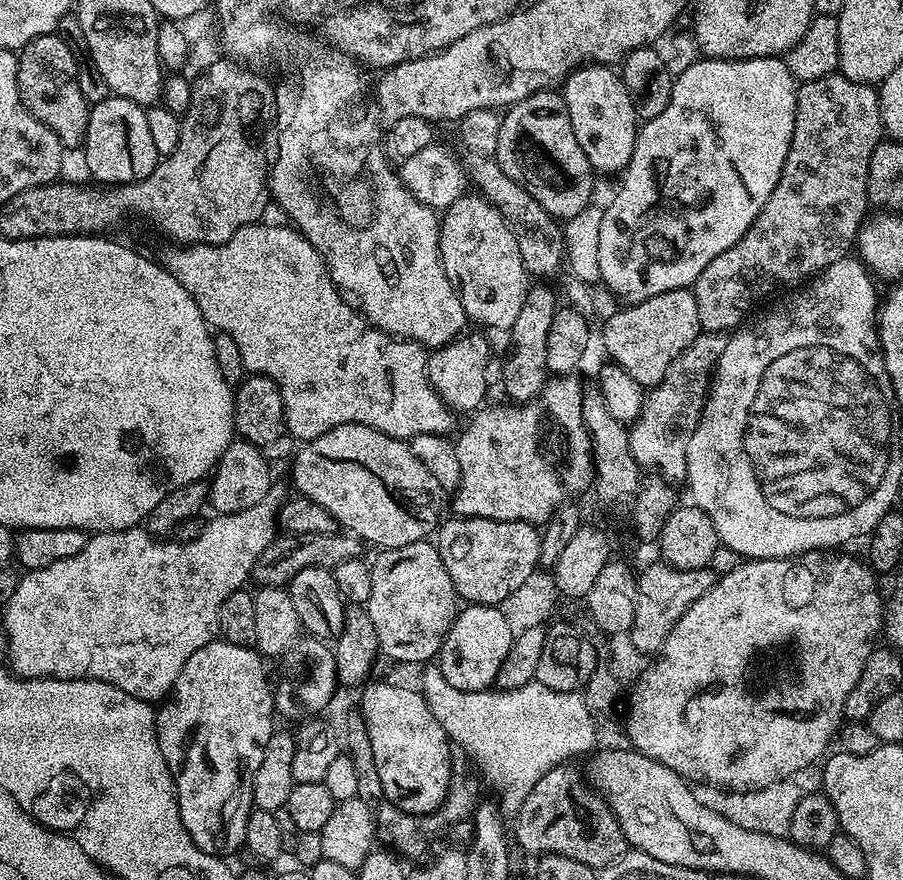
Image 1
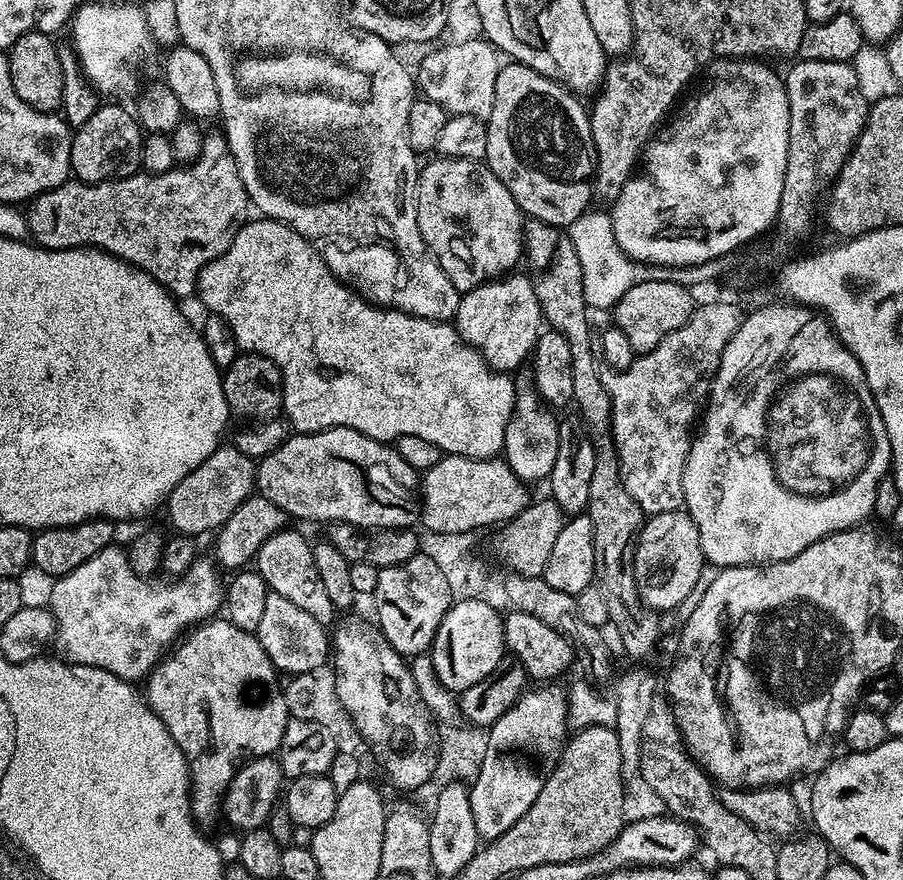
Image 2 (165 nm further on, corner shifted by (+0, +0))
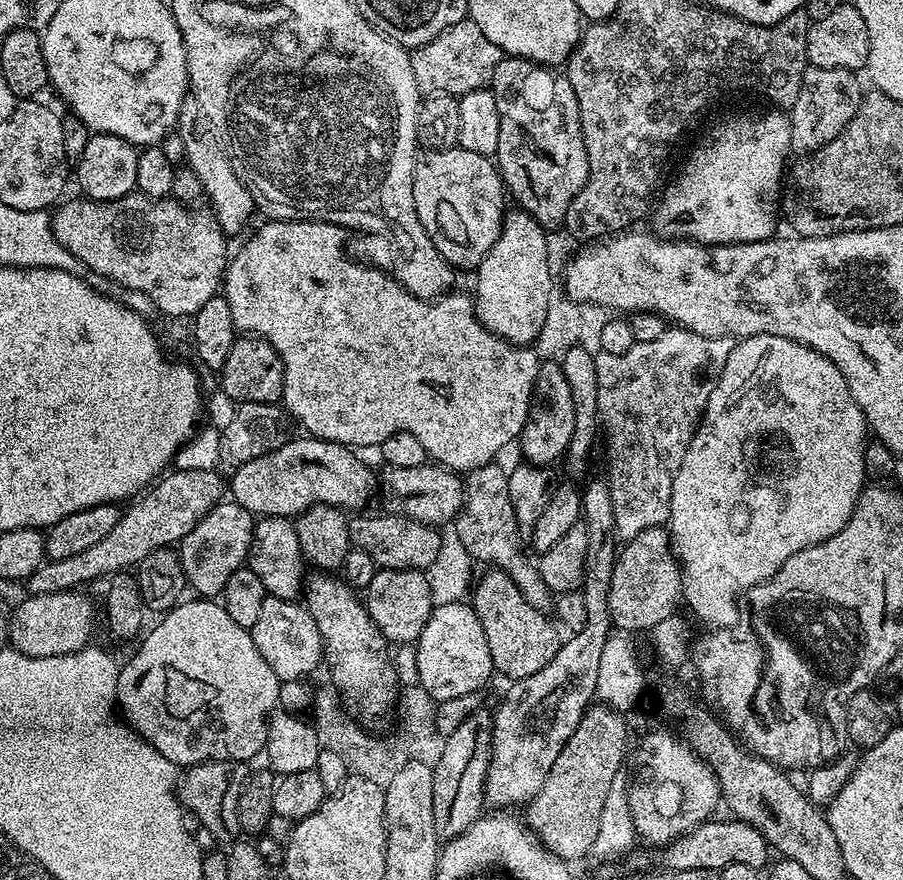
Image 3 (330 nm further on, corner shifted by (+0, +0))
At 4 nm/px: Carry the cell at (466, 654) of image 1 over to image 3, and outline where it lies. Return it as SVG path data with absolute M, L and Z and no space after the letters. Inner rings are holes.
M471 603L438 604L432 609L432 617L426 622L420 639L415 641L416 657L418 658L419 687L430 694L430 698L437 702L450 698L462 698L462 694L480 692L483 684L494 676L490 646L486 646L486 633L482 631L482 622L478 622L478 614Z

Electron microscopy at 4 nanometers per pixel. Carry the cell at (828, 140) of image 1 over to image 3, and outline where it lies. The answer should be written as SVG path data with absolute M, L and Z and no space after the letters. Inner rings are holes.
M810 66L804 71L802 84L798 90L798 98L790 110L792 122L791 151L793 153L804 152L803 154L811 154L817 152L819 148L830 143L848 125L850 118L854 118L862 95L862 87L860 88L860 84L856 79L858 79L857 73L847 72L846 70L826 70L825 68L813 68Z

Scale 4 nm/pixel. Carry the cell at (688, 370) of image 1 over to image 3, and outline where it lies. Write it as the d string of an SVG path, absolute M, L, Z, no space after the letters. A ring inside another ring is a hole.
M668 326L661 336L650 342L637 342L626 354L606 354L599 351L595 354L596 369L598 370L598 410L602 421L602 436L608 439L608 473L612 489L612 501L614 502L614 518L616 519L615 533L621 541L632 540L638 534L642 534L651 528L659 528L667 525L670 514L670 502L674 490L674 478L682 466L682 458L686 458L686 450L696 433L696 425L704 419L704 411L710 402L710 394L714 394L714 386L718 386L718 378L722 378L722 370L726 366L726 358L735 350L737 341L733 337L726 336L703 336L690 328Z

